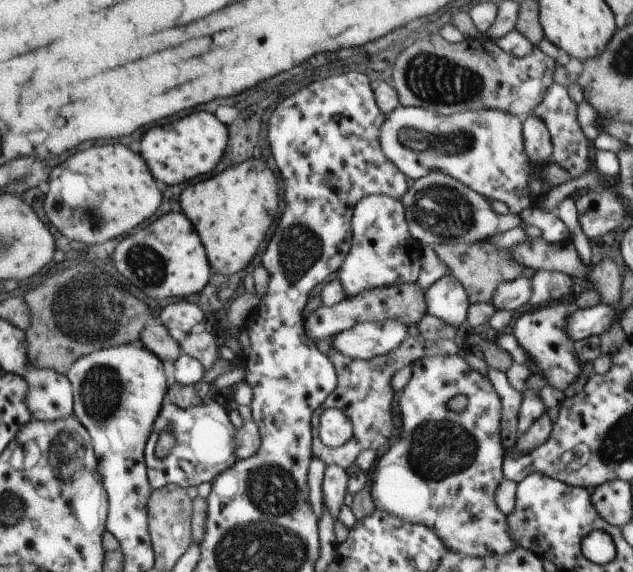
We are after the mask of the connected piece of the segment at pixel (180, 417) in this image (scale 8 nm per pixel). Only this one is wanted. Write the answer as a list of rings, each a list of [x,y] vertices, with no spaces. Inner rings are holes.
[[[166,399],[143,457],[152,487],[162,489],[165,485],[179,484],[191,488],[203,482],[212,483],[221,471],[236,461],[233,456],[235,431],[236,428],[228,421],[228,414],[217,401],[206,400],[191,408],[181,408]],[[161,432],[173,432],[176,438],[174,447],[165,458],[159,458],[155,452]]]

